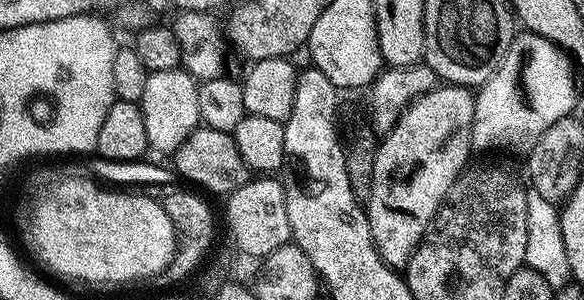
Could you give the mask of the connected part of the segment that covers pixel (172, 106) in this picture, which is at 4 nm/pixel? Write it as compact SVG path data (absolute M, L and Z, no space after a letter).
M184 69L149 72L139 106L143 113L143 125L147 125L147 141L154 152L177 152L189 134L197 130L202 122L198 86L198 80Z

